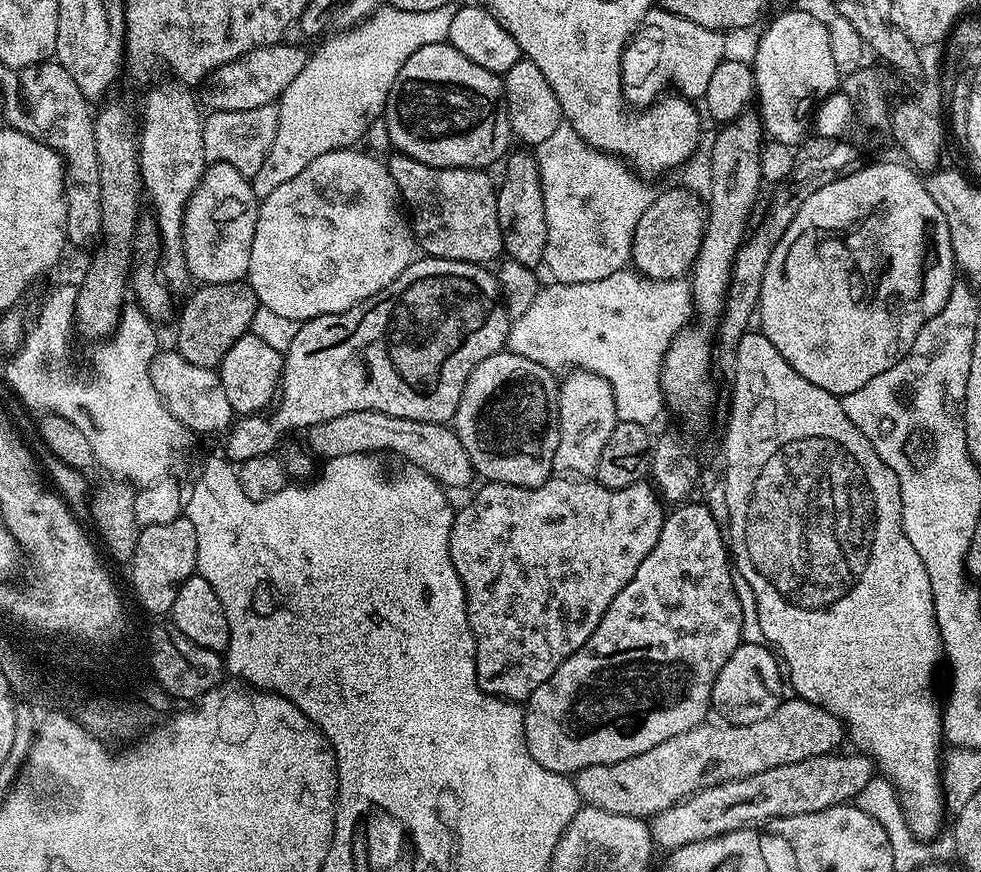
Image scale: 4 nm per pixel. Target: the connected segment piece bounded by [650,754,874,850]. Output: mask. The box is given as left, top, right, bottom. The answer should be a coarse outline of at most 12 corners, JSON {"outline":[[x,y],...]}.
{"outline":[[869,756],[722,782],[651,817],[664,850],[855,801]]}

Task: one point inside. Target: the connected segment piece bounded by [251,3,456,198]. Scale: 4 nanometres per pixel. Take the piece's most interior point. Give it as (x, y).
(342, 89)

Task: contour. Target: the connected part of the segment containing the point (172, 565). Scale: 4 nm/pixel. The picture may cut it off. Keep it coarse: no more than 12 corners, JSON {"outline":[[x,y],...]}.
{"outline":[[188,519],[143,525],[130,561],[148,612],[171,613],[196,572]]}

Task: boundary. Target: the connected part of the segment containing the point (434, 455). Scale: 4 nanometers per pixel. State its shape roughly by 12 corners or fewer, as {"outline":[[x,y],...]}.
{"outline":[[351,411],[307,429],[326,460],[390,450],[451,491],[478,476],[455,429]]}

